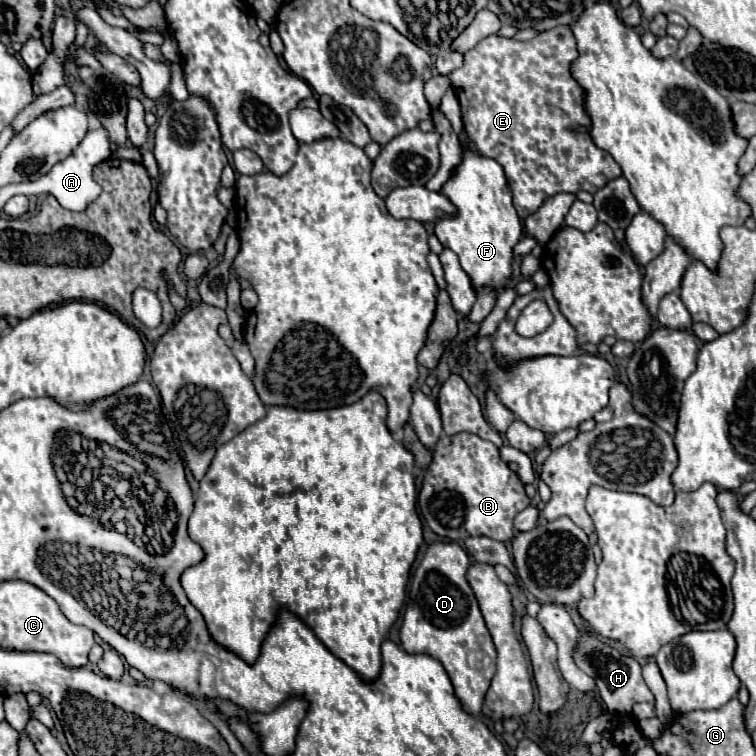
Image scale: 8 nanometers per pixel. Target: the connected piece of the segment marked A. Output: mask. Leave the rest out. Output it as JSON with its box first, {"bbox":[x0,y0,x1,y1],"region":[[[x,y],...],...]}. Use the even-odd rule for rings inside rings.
{"bbox":[14,126,112,212],"region":[[[98,126],[96,130],[90,130],[90,132],[86,134],[86,138],[80,142],[80,146],[78,146],[64,162],[56,164],[46,176],[38,178],[36,182],[16,184],[16,186],[14,186],[14,194],[26,194],[26,196],[30,196],[30,194],[52,194],[62,208],[72,210],[72,212],[82,212],[82,210],[84,210],[90,202],[94,202],[94,200],[100,196],[100,192],[102,192],[100,184],[98,184],[98,182],[94,180],[94,176],[92,176],[92,168],[94,168],[96,164],[100,164],[102,160],[110,158],[110,154],[112,154],[112,150],[110,150],[108,132],[106,132],[106,128]]]}

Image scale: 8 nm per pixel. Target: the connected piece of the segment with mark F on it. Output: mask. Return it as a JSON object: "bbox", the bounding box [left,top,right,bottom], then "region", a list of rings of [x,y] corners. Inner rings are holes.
{"bbox":[434,148,522,292],"region":[[[464,148],[462,164],[446,182],[442,194],[448,196],[458,208],[458,216],[450,220],[438,220],[434,234],[444,248],[450,248],[458,254],[460,266],[470,276],[476,292],[482,288],[482,284],[490,284],[490,288],[498,288],[500,292],[512,278],[514,246],[522,238],[522,220],[512,206],[512,194],[502,166],[496,160],[478,156]]]}

